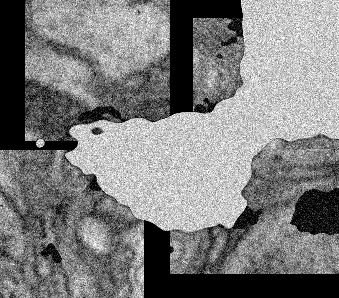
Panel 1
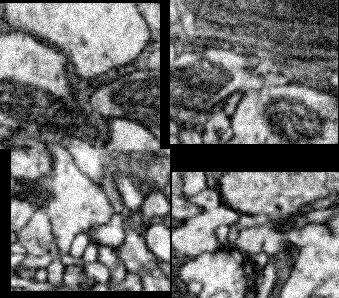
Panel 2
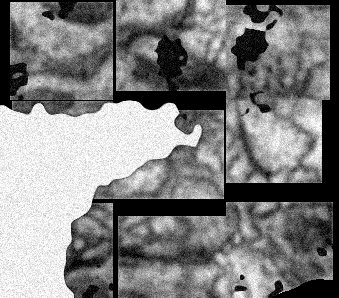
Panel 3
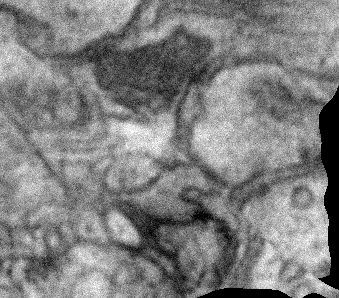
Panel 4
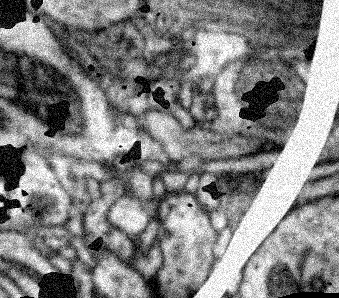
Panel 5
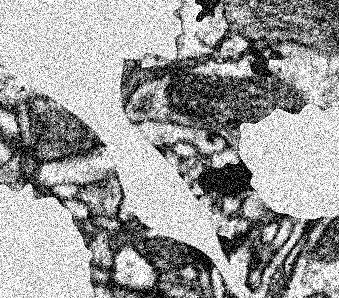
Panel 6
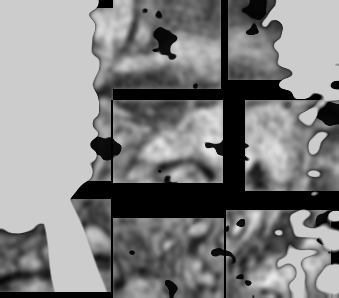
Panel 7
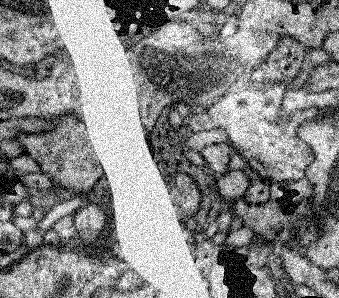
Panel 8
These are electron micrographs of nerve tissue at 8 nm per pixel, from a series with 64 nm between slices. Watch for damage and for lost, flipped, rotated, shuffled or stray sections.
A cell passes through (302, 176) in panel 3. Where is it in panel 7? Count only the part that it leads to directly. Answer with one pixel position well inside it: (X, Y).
(256, 222)

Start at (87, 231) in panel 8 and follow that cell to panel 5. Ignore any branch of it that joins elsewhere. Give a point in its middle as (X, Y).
(128, 214)

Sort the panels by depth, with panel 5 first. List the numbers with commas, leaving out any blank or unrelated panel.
5, 1, 2, 4, 6, 7, 8, 3

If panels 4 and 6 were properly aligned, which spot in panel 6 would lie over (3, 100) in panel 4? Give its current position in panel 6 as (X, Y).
(20, 126)

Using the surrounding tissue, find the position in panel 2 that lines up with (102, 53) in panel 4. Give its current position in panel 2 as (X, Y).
(114, 78)

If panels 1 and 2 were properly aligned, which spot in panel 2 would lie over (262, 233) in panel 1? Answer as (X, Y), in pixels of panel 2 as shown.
(306, 276)

